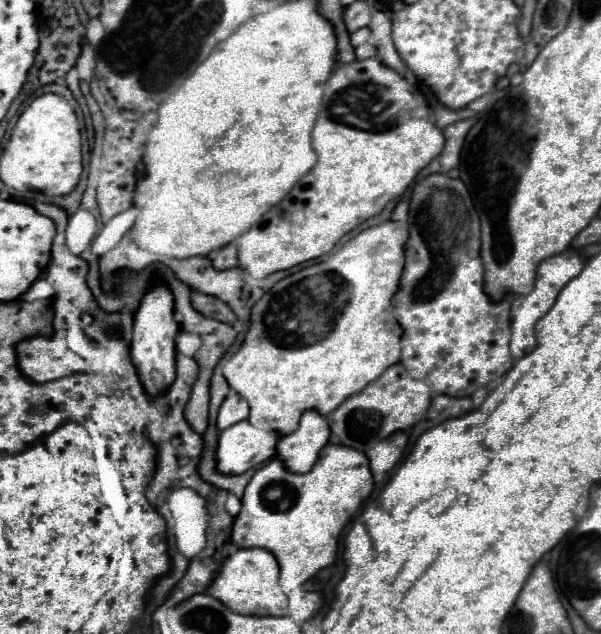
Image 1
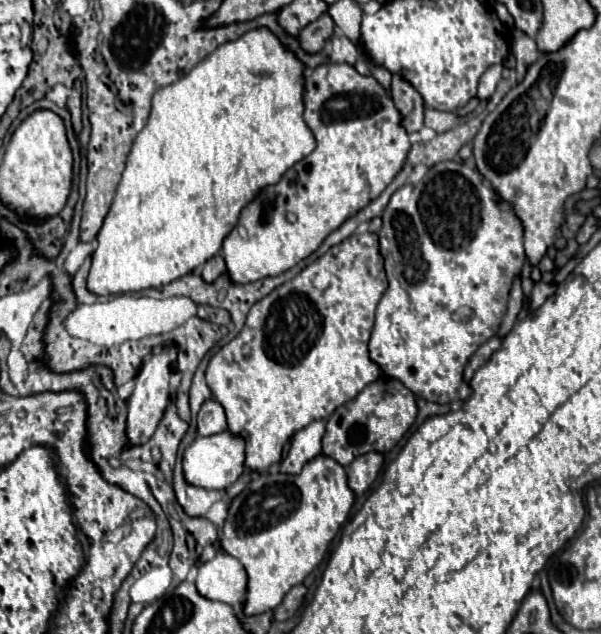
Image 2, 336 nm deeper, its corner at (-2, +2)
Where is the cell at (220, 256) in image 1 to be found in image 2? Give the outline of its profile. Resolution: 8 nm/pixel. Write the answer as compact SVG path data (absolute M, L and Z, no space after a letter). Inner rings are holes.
M216 254L214 258L210 258L210 260L204 264L204 268L202 268L202 280L204 280L204 282L214 282L224 270L226 270L226 266L224 266L224 262L222 262L222 256Z

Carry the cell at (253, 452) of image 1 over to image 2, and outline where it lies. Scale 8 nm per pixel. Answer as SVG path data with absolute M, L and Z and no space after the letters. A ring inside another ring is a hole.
M228 430L206 438L194 438L194 442L186 448L182 456L182 470L184 480L192 486L200 486L206 490L226 490L244 472L244 442Z

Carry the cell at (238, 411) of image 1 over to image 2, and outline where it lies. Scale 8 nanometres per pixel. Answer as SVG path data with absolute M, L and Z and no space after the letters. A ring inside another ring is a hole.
M206 400L202 404L196 420L196 430L198 430L198 436L212 436L226 430L226 414L222 406L218 406L218 402Z

